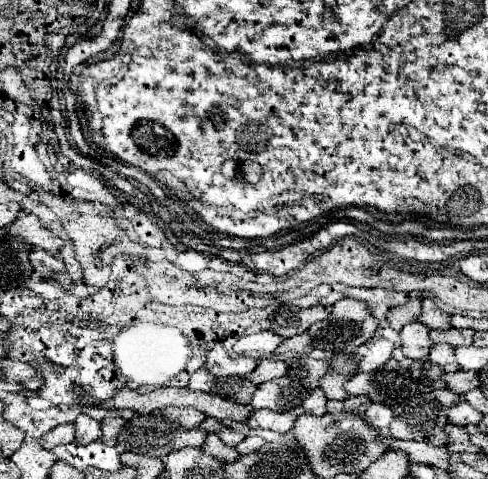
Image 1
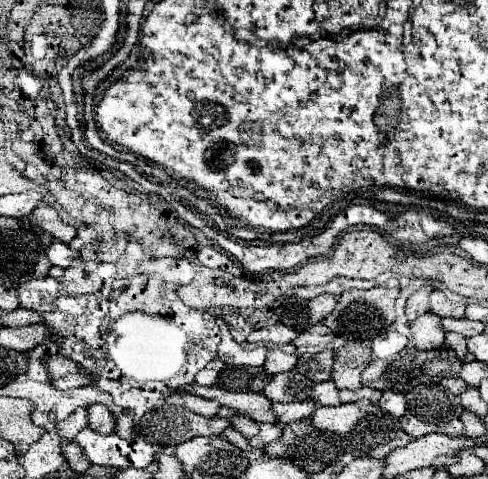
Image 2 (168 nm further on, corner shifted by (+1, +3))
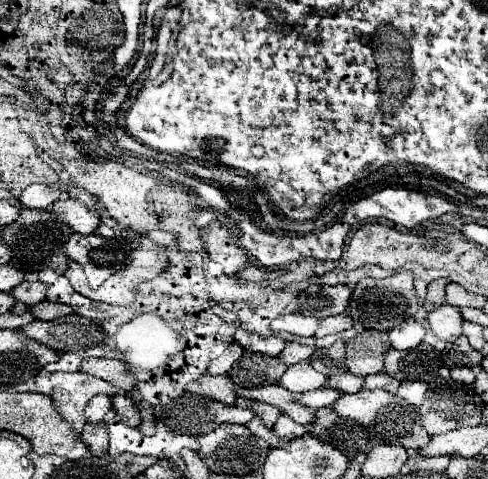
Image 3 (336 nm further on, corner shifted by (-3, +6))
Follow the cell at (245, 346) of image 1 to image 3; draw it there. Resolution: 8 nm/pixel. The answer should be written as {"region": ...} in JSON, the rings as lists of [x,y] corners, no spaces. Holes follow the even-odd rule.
{"region":[[[286,314],[286,316],[278,316],[272,322],[272,330],[278,332],[288,332],[292,336],[314,336],[318,326],[318,320],[306,320],[300,318],[298,314]]]}

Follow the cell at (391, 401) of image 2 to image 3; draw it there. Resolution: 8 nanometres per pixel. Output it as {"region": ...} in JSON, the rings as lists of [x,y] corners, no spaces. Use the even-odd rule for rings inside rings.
{"region":[[[402,382],[396,396],[410,402],[412,406],[420,406],[424,400],[424,392],[426,392],[426,382]]]}

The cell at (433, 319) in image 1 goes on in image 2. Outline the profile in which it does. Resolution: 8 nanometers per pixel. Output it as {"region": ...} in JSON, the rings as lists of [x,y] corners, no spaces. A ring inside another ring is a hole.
{"region":[[[432,291],[430,305],[432,305],[430,311],[440,317],[464,317],[464,311],[466,311],[466,305],[450,303],[442,291]]]}

